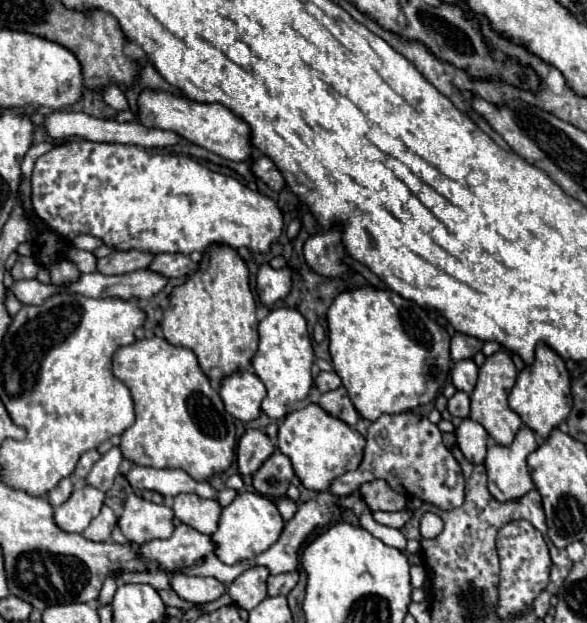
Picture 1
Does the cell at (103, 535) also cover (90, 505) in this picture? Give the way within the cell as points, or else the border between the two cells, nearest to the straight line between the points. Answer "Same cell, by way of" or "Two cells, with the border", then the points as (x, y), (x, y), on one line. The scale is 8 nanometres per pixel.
Two cells, with the border (82, 534), (86, 530), (86, 527), (90, 525), (92, 519), (94, 519), (94, 517), (97, 517), (100, 514), (103, 504), (107, 502)

